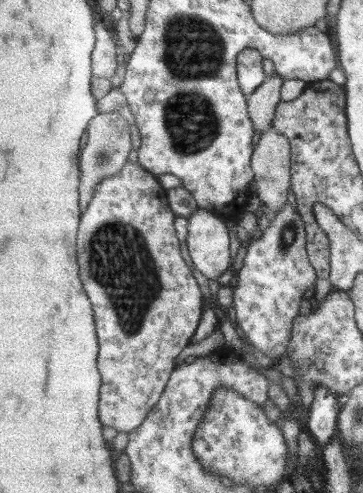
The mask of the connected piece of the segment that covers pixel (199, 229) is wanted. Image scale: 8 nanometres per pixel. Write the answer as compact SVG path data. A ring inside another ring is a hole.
M195 207L195 211L187 217L187 235L183 243L186 254L195 268L205 279L217 280L229 267L229 234L223 219L209 210Z

